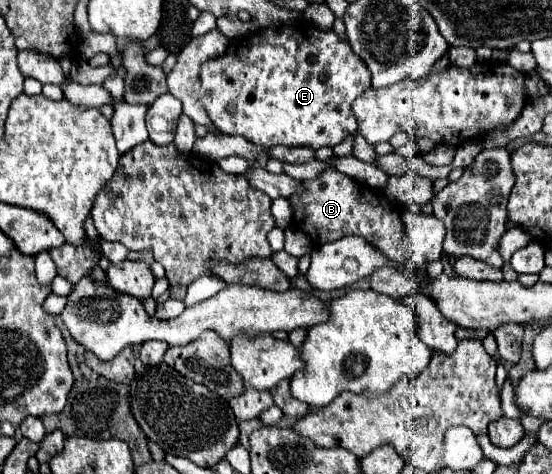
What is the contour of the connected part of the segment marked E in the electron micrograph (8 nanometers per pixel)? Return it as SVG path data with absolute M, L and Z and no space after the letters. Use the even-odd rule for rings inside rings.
M291 23L291 25L281 25L281 27L267 27L267 29L255 31L253 35L233 39L233 41L229 41L223 55L205 61L201 65L201 71L199 71L199 101L201 101L203 109L207 111L207 115L211 117L211 121L219 127L219 131L225 133L225 135L241 135L247 141L251 141L253 145L261 145L261 147L275 147L275 145L311 147L311 149L335 147L337 143L345 141L349 135L353 135L357 131L357 119L355 119L355 115L351 111L351 105L369 87L371 87L371 75L369 75L365 63L351 51L349 43L345 39L339 39L333 29L325 31L325 29L319 29L315 25L307 25L307 23Z

